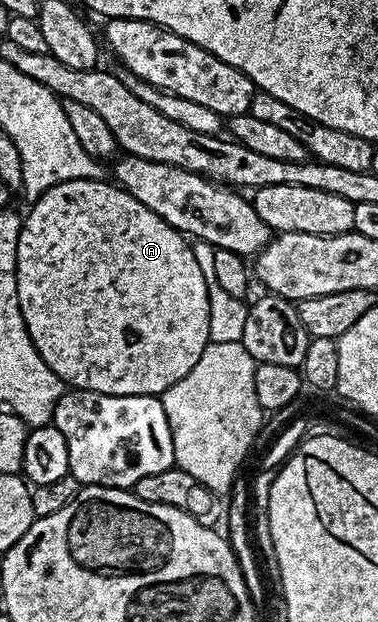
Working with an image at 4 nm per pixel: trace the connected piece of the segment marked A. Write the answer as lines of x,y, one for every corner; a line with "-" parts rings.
83,178
82,180
66,180
62,184
54,184
39,198
31,203
32,211
22,218
18,248
16,249
16,287
18,288
18,304
22,312
22,320
26,324
26,332
30,332
30,340
34,348
38,348
38,356
50,364
56,373
69,387
77,390
93,390
110,396
142,396
143,394
164,395
194,364
198,364
198,356
210,345
210,300
206,276
202,276
202,268
198,260
194,260
192,242
185,235
179,234
173,226
166,224
158,212
150,212
146,204
134,200
125,190
108,180

